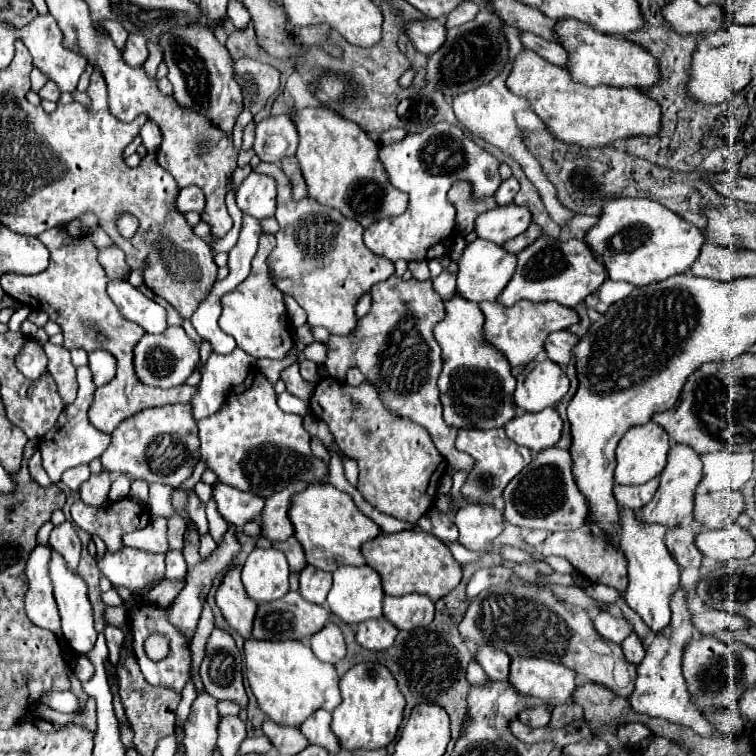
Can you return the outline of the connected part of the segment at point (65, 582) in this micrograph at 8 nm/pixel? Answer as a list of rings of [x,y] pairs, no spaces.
[[[52,552],[50,558],[50,578],[54,584],[54,598],[60,610],[60,618],[62,618],[62,634],[68,642],[68,646],[76,652],[76,656],[84,656],[94,648],[96,642],[96,630],[94,630],[94,620],[92,620],[92,606],[86,594],[86,584],[78,574],[68,574],[68,570],[64,570],[64,564],[60,562],[60,554]]]

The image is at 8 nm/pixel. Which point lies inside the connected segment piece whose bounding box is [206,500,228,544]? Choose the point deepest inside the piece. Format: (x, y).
(218, 527)

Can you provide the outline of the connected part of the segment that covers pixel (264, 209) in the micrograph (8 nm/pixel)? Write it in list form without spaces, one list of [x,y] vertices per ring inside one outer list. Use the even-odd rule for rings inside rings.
[[[250,172],[238,188],[236,202],[244,214],[256,220],[270,218],[276,212],[276,186],[266,174]]]

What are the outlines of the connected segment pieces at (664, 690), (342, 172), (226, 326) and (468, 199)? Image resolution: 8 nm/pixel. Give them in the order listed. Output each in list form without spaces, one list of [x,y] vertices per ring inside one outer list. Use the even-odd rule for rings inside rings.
[[[678,588],[672,594],[672,598],[670,598],[672,622],[670,622],[668,630],[664,630],[664,634],[660,634],[660,638],[654,636],[654,640],[650,642],[642,664],[638,666],[636,684],[634,684],[633,693],[628,697],[628,702],[630,702],[634,712],[648,714],[648,716],[654,716],[654,718],[666,718],[674,724],[682,724],[682,726],[692,728],[700,736],[710,738],[712,726],[706,722],[706,718],[700,714],[700,710],[690,700],[686,680],[682,676],[682,646],[688,642],[688,638],[692,638],[688,598],[690,598],[688,592],[684,592],[682,588]]]
[[[326,106],[302,108],[292,114],[300,136],[296,158],[308,186],[308,196],[316,202],[340,210],[344,216],[358,220],[364,228],[388,216],[402,214],[408,206],[408,196],[384,178],[384,168],[378,160],[378,144],[360,130],[354,122],[340,118]]]
[[[272,234],[260,236],[258,252],[252,260],[252,272],[250,276],[240,282],[230,294],[222,296],[222,312],[219,317],[219,326],[223,332],[230,334],[238,348],[242,348],[246,354],[254,358],[274,358],[282,360],[288,352],[288,310],[284,304],[284,294],[276,290],[270,270],[266,266],[268,254],[276,248],[276,238]]]
[[[456,182],[450,188],[450,192],[448,192],[448,200],[456,208],[456,228],[458,228],[458,234],[466,236],[466,234],[470,234],[474,230],[474,220],[482,212],[492,210],[498,204],[496,204],[494,196],[488,196],[488,198],[482,198],[482,200],[474,200],[470,194],[458,192],[458,188],[468,188],[468,182]]]

